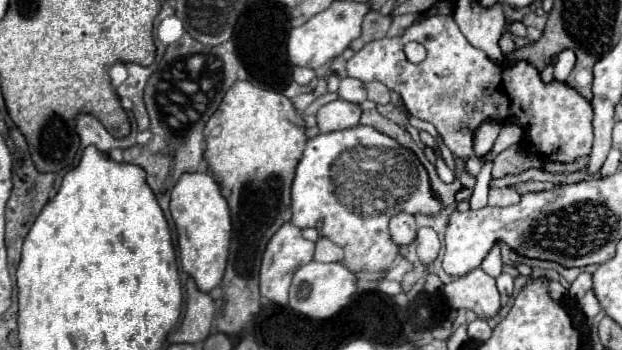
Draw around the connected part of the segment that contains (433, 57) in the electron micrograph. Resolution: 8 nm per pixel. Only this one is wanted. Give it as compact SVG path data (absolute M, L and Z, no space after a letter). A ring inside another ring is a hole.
M419 16L401 36L385 36L365 44L351 60L347 60L347 74L361 82L383 82L389 90L397 92L407 112L431 122L445 146L457 158L475 154L473 138L483 122L515 122L523 130L521 146L525 152L543 160L569 164L591 154L591 104L575 88L559 80L545 84L539 70L525 60L515 64L495 64L493 60L487 60L487 54L473 48L463 32L459 32L453 16ZM407 40L425 46L427 58L423 62L411 64L405 58L403 46Z

